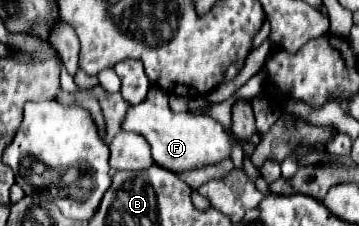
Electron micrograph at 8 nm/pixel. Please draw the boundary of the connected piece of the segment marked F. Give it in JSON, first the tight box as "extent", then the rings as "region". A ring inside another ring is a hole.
{"extent":[121,89,241,171],"region":[[[151,89],[147,101],[131,105],[121,121],[123,131],[139,133],[147,139],[157,165],[169,171],[185,171],[209,163],[219,163],[231,155],[231,145],[241,145],[233,135],[225,135],[219,121],[207,115],[193,117],[191,113],[173,113],[167,105],[167,95],[161,89]]]}

